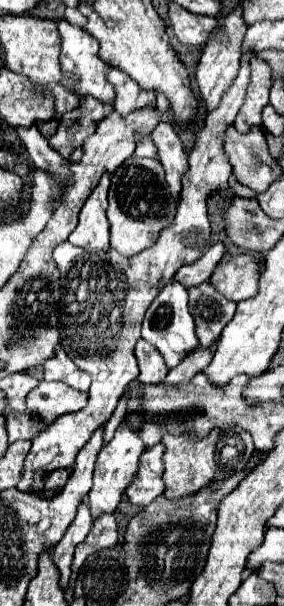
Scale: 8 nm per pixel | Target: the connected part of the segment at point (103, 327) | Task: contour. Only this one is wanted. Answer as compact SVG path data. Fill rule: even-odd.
M249 54L241 58L241 70L225 92L221 104L209 112L203 128L199 130L193 146L189 148L189 168L183 172L183 188L177 200L177 212L169 226L165 226L155 244L133 258L123 258L117 250L85 250L73 246L69 240L61 242L53 258L59 268L59 290L61 290L61 310L59 310L59 334L61 346L67 356L87 374L91 374L93 384L89 388L87 406L73 414L63 414L33 438L33 446L25 460L25 470L21 482L17 484L23 492L41 492L41 480L47 472L57 468L69 468L75 464L77 452L85 446L89 436L109 420L119 398L123 396L129 382L139 374L135 360L135 342L141 338L141 320L161 284L169 280L181 266L201 258L211 246L211 226L207 214L207 200L229 188L229 160L221 152L221 140L227 124L233 124L249 84Z

